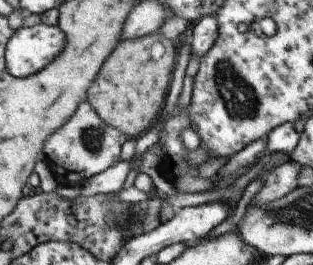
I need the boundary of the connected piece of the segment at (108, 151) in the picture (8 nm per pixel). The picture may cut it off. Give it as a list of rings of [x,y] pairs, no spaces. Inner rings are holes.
[[[81,102],[77,106],[77,110],[69,116],[69,120],[59,130],[55,130],[53,134],[47,136],[47,140],[43,144],[45,148],[41,152],[45,154],[43,161],[54,176],[65,176],[65,174],[73,172],[73,174],[79,174],[85,180],[119,162],[120,149],[126,140],[128,139],[125,134],[107,126],[91,110],[91,106],[87,102]]]

